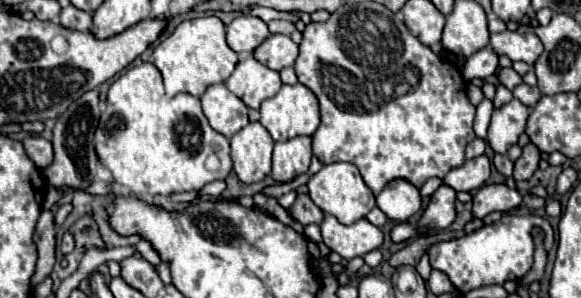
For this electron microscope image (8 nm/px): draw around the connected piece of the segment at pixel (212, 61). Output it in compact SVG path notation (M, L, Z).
M197 17L183 21L175 31L153 49L153 63L163 75L169 97L177 93L191 93L201 97L209 85L225 83L233 73L239 55L225 43L225 25L219 17Z

